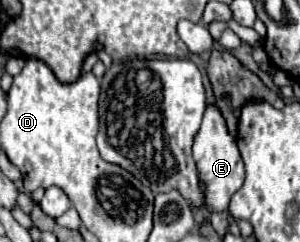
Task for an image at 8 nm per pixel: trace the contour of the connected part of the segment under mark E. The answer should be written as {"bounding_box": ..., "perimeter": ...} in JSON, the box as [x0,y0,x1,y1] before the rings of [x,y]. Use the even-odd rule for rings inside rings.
{"bounding_box":[192,105,244,211],"perimeter":[[[216,105],[206,107],[202,127],[194,137],[192,155],[194,155],[194,161],[198,165],[200,179],[206,187],[206,205],[214,211],[226,211],[228,203],[230,203],[230,197],[242,187],[244,161],[242,161],[242,157],[238,153],[238,145],[236,145],[234,137],[228,133],[226,121],[224,121],[224,117],[222,117],[222,113]]]}

